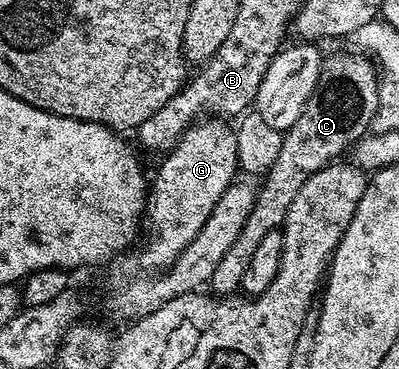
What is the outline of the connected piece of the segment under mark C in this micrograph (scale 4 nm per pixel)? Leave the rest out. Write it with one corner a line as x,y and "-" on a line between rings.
347,51
341,56
329,55
325,59
316,93
306,104
306,110
302,110
302,118
298,118
298,122
294,122
294,126
283,133
278,158
266,173
264,186
259,187
256,205
252,207
242,234
234,240
234,246
226,252
214,270
210,288
217,297
223,298
241,291
243,275
251,266
251,256
258,242
283,225
290,210
290,202
294,202
306,178
314,175
319,168
343,157
340,155
344,151
345,155
358,141
369,135
372,119
378,110
378,69
367,55

